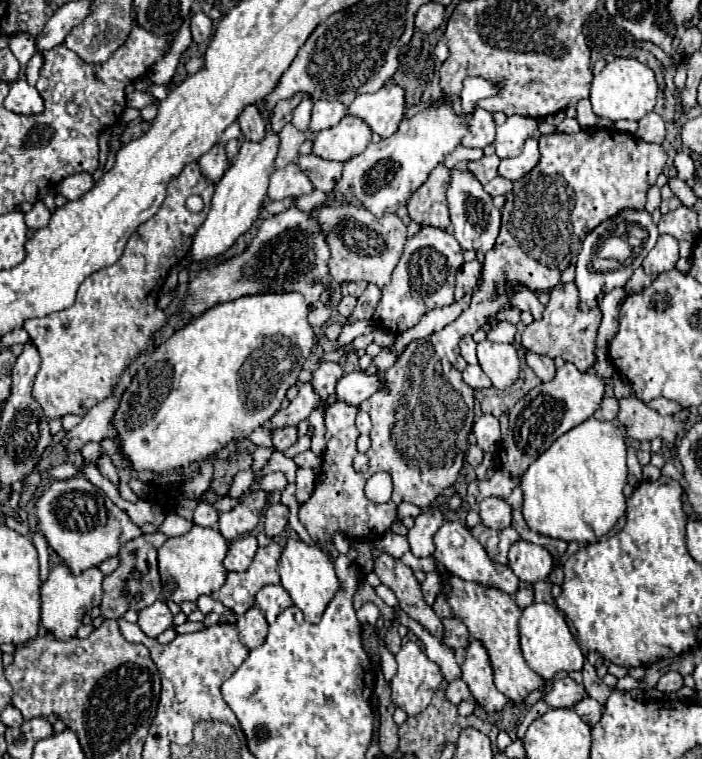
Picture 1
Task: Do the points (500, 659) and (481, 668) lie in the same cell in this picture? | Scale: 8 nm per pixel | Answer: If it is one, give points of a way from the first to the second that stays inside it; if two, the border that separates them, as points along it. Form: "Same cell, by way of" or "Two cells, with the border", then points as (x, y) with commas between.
Two cells, with the border (470, 641), (478, 640), (483, 644), (491, 661), (495, 686), (499, 692), (510, 698), (512, 703)

